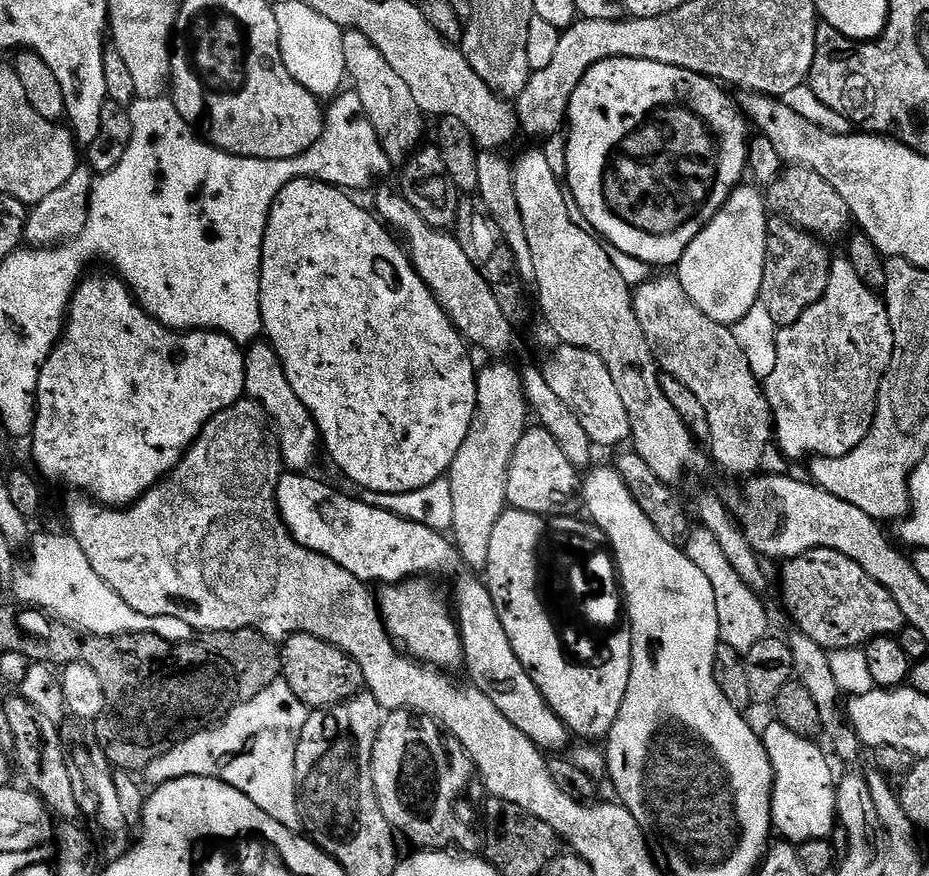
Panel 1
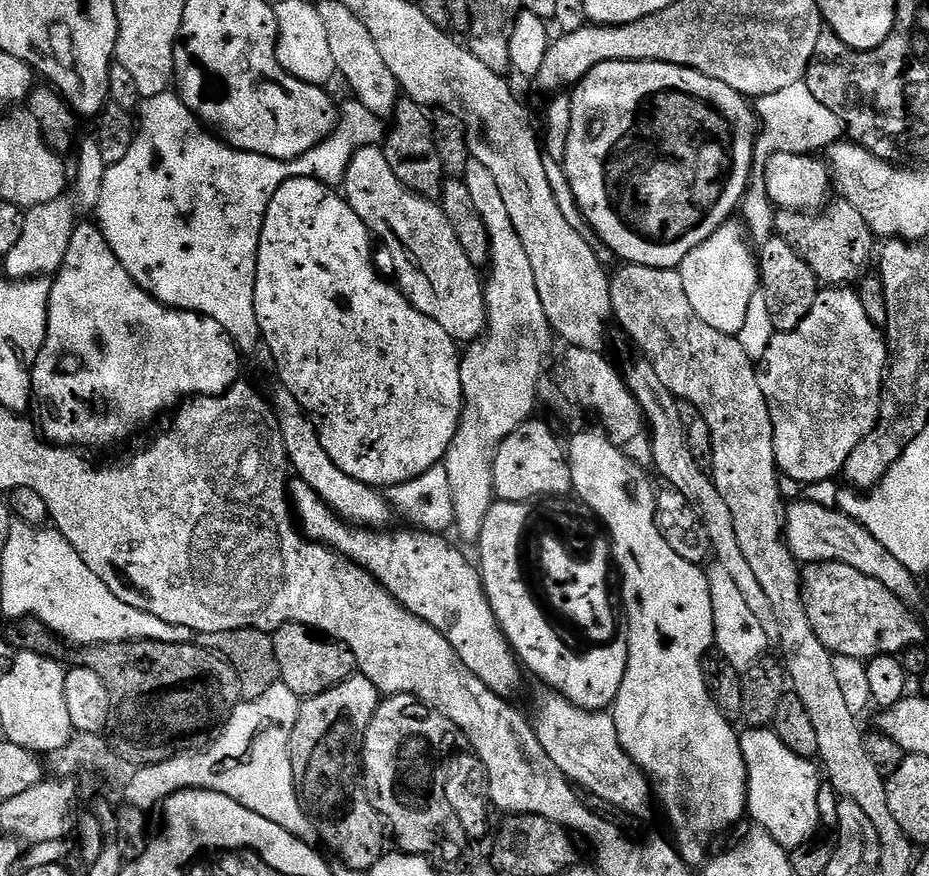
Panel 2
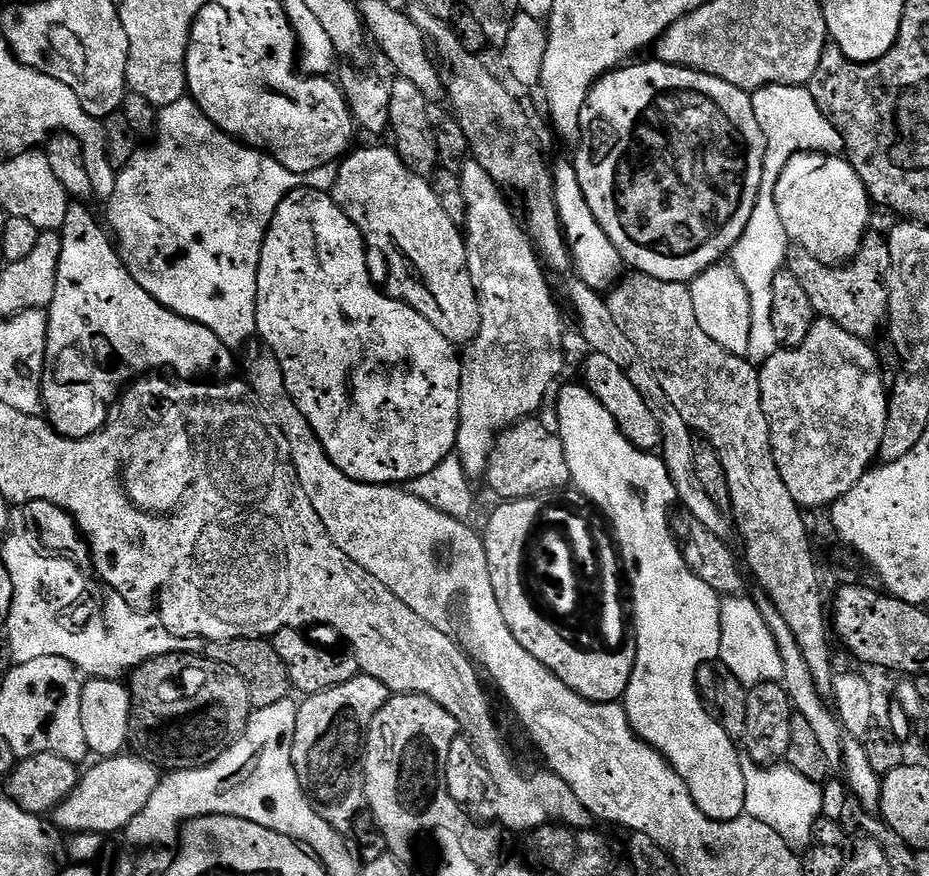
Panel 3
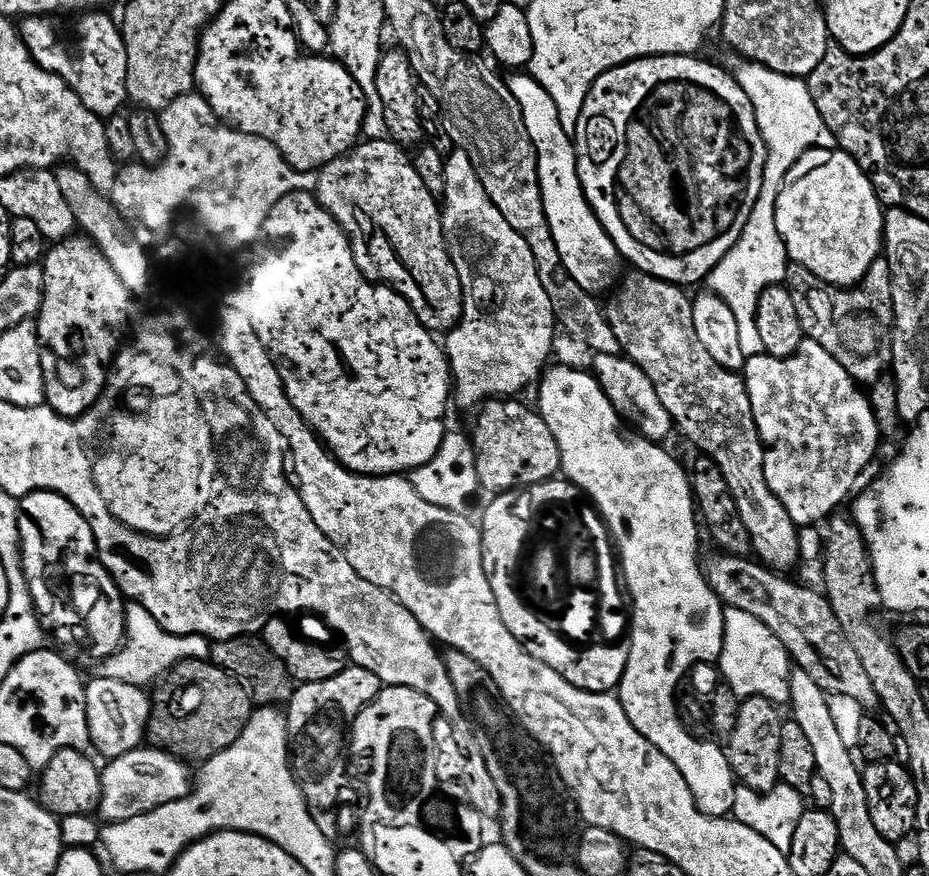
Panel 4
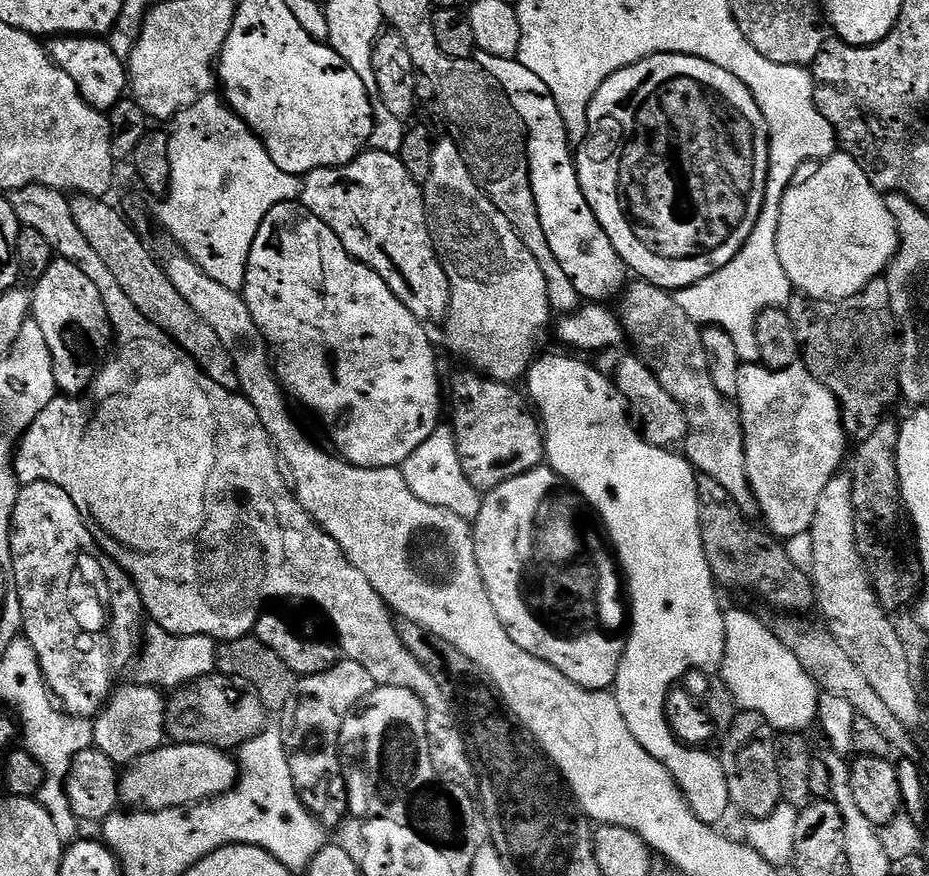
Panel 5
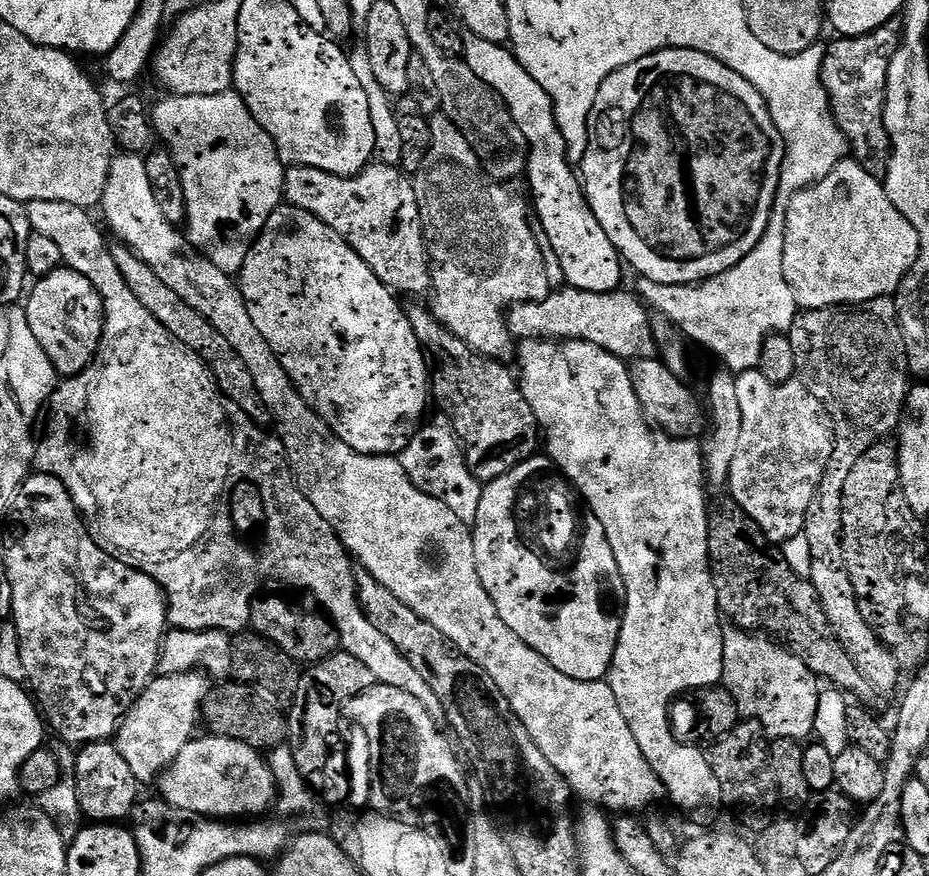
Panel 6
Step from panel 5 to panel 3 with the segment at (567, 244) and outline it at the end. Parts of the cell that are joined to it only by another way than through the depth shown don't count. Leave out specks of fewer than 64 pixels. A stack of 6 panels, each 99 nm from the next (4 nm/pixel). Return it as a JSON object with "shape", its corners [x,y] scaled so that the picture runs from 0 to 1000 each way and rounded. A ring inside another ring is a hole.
{"shape":[[[615,182],[603,183],[596,187],[594,211],[601,235],[601,249],[607,260],[607,274],[611,277],[611,290],[616,293],[619,314],[639,332],[647,336],[653,334],[663,328],[674,303],[667,292],[667,287],[661,281],[661,276],[657,276],[654,265],[648,263],[635,231],[631,231],[629,211],[622,208],[620,189]]]}

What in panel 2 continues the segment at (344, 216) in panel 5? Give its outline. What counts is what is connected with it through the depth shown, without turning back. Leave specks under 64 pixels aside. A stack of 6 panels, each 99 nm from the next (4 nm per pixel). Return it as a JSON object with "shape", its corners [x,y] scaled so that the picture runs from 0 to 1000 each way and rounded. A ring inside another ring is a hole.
{"shape":[[[407,167],[391,169],[384,175],[375,191],[370,212],[369,223],[381,240],[381,244],[390,249],[390,253],[408,277],[410,274],[418,282],[418,292],[426,305],[425,318],[428,321],[431,332],[451,356],[459,358],[459,363],[471,368],[471,372],[476,372],[476,377],[480,377],[480,381],[484,381],[488,388],[511,389],[515,381],[520,380],[525,372],[525,355],[521,344],[522,321],[515,306],[507,301],[475,234],[468,227],[442,219],[431,207],[428,199],[424,199],[412,170]]]}

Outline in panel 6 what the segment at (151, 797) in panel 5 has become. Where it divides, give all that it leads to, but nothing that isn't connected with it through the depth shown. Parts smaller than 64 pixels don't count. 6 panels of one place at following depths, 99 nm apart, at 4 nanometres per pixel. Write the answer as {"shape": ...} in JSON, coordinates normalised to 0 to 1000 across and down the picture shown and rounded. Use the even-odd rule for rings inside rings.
{"shape":[[[217,840],[208,842],[200,852],[196,852],[188,870],[172,882],[170,896],[172,895],[171,908],[175,917],[242,938],[283,933],[287,928],[284,926],[287,925],[288,917],[298,912],[299,896],[281,855],[270,854],[265,847],[242,840]]]}

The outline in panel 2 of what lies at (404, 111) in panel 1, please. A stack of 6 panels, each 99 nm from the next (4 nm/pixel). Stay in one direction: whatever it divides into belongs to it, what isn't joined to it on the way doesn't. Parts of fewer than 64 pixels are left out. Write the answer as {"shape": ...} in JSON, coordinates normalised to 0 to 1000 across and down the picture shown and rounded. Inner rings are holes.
{"shape":[[[364,2],[346,3],[343,10],[347,26],[351,30],[352,42],[355,43],[355,57],[360,61],[365,90],[368,89],[375,95],[376,103],[383,108],[380,111],[386,119],[394,121],[398,130],[410,135],[421,134],[433,113],[431,96],[424,84],[420,84],[420,75],[416,75],[416,70],[407,57],[407,48],[403,48],[398,34],[394,34],[394,29],[374,7]]]}

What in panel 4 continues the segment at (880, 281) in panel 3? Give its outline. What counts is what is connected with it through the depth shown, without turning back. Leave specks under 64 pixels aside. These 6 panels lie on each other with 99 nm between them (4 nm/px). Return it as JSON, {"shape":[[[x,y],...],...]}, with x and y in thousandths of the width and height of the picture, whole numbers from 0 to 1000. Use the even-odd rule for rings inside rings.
{"shape":[[[955,296],[942,297],[930,318],[919,329],[900,329],[885,322],[872,308],[855,300],[848,303],[846,328],[859,354],[862,380],[881,390],[889,404],[902,409],[906,418],[927,441],[938,441],[947,428],[957,424],[960,414],[960,377],[962,345],[960,314]]]}

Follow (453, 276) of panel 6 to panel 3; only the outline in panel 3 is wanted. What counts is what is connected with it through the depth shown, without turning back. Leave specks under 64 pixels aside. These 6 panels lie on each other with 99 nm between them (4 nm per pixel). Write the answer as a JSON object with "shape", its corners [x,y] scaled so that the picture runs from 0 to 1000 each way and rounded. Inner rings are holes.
{"shape":[[[507,180],[501,183],[499,193],[494,193],[493,196],[497,223],[502,231],[502,247],[497,260],[499,280],[502,281],[502,290],[504,291],[506,317],[510,322],[510,331],[512,332],[515,349],[517,350],[517,374],[512,378],[511,386],[504,389],[497,402],[497,414],[495,418],[495,485],[493,486],[489,516],[490,519],[494,521],[497,527],[497,537],[502,537],[505,548],[512,550],[516,543],[518,547],[525,538],[527,518],[530,517],[530,510],[534,508],[535,497],[541,493],[548,484],[553,484],[558,479],[577,473],[577,469],[581,466],[581,460],[590,452],[590,442],[602,432],[603,424],[607,420],[607,402],[603,398],[607,393],[607,374],[603,371],[603,352],[598,348],[598,342],[594,339],[593,331],[590,330],[589,317],[586,316],[586,311],[588,312],[587,305],[583,303],[583,298],[575,282],[574,275],[571,273],[569,266],[562,259],[561,252],[560,256],[555,252],[555,247],[551,243],[550,235],[543,229],[544,220],[540,218],[538,211],[531,209],[527,201],[523,199],[523,194],[519,194],[519,189],[513,183]]]}

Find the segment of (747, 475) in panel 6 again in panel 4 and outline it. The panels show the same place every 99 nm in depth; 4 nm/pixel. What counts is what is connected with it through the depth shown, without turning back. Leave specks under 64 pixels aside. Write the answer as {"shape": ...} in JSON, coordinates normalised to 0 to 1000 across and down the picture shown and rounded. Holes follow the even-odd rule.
{"shape":[[[867,387],[859,401],[847,411],[826,404],[804,408],[799,428],[807,450],[814,490],[822,506],[825,555],[833,559],[833,568],[842,573],[846,587],[859,600],[882,599],[890,595],[903,581],[900,579],[913,565],[918,565],[917,556],[942,523],[943,510],[949,507],[935,449],[922,438],[902,409],[889,404],[881,390],[871,387]]]}

